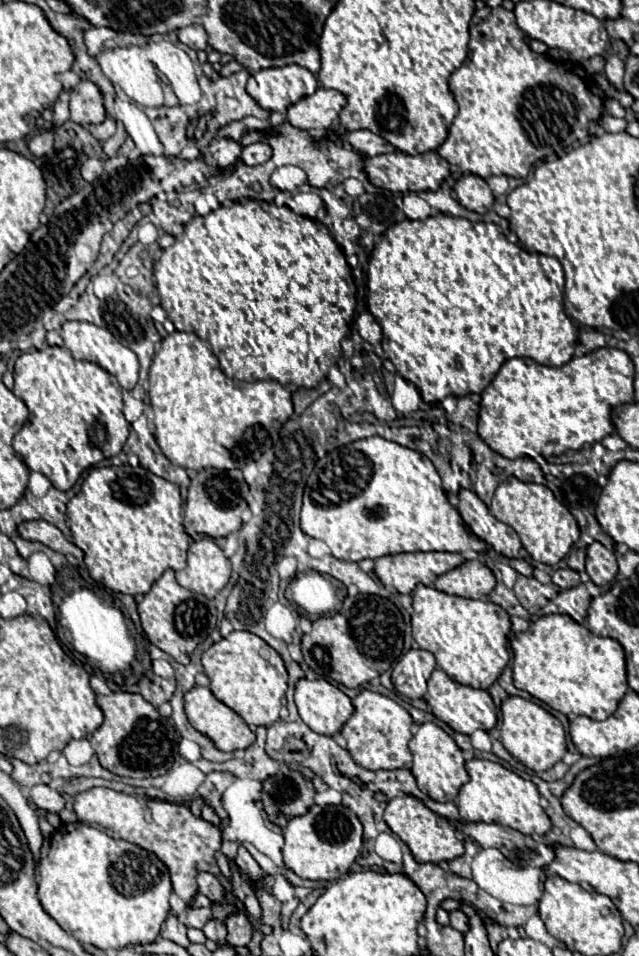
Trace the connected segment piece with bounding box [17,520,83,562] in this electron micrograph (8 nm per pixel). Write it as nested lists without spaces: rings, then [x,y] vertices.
[[[31,520],[31,522],[23,522],[17,526],[17,532],[23,540],[31,540],[31,542],[41,542],[45,546],[49,546],[51,550],[55,552],[61,552],[61,554],[73,554],[77,556],[79,562],[83,562],[83,552],[73,544],[69,542],[61,530],[45,520]]]

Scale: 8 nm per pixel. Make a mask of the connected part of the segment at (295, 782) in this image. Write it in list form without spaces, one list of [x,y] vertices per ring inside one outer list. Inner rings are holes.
[[[299,770],[277,772],[263,780],[261,802],[269,820],[285,828],[291,818],[303,816],[315,804],[315,786]]]

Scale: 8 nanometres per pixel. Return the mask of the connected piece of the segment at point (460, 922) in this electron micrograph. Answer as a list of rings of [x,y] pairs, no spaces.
[[[453,910],[453,912],[449,914],[449,920],[451,920],[451,926],[453,926],[455,930],[459,930],[459,932],[465,932],[465,930],[469,928],[467,916],[465,916],[461,910]]]

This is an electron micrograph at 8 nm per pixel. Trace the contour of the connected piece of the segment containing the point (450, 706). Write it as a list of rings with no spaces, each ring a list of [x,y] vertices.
[[[435,668],[429,678],[429,690],[425,694],[429,710],[459,734],[473,734],[475,730],[491,730],[497,724],[495,704],[487,690],[475,690],[451,680],[441,668]]]

